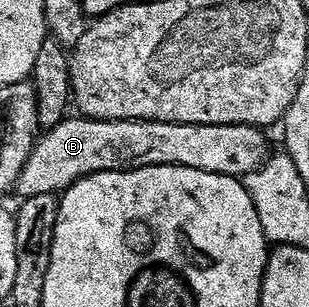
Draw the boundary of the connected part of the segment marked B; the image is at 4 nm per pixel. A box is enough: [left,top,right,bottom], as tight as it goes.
[17,116,272,199]

